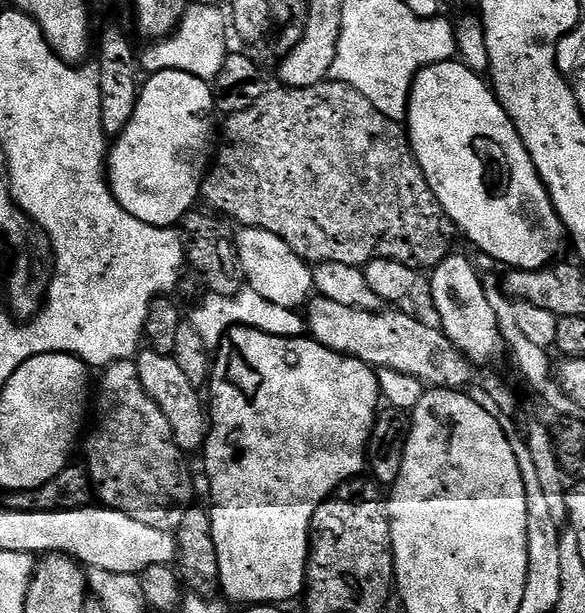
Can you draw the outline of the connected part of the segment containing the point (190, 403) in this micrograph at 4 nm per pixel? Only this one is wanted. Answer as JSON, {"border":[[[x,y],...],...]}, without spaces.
{"border":[[[145,348],[135,358],[138,367],[138,379],[142,379],[142,387],[146,387],[146,395],[162,407],[162,415],[166,415],[166,423],[170,423],[172,439],[185,454],[199,454],[208,440],[210,428],[209,418],[206,416],[206,405],[200,402],[197,386],[186,379],[182,367],[178,367],[175,357],[166,353],[156,353],[153,349]]]}

